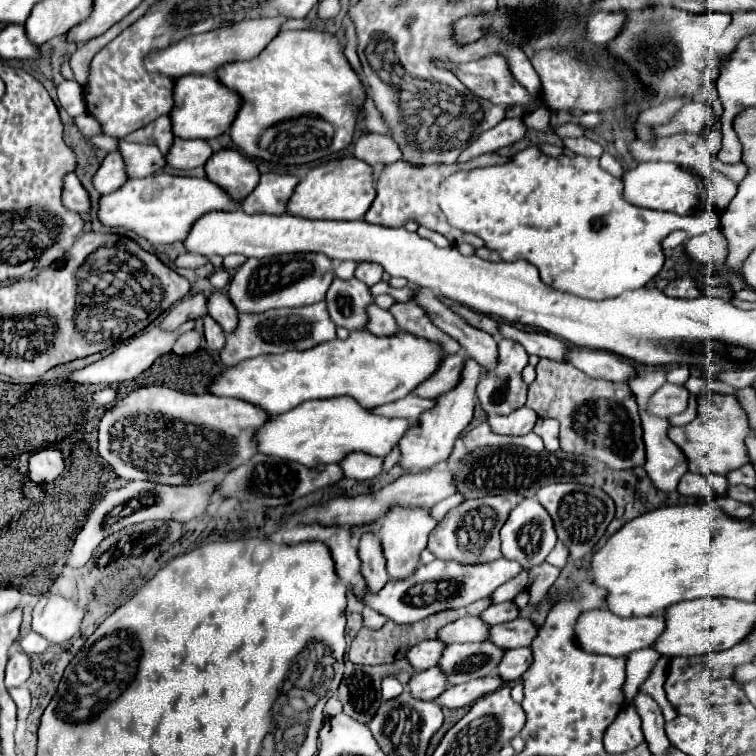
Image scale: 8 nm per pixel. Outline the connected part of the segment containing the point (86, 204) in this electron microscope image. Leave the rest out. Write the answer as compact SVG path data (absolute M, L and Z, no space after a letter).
M68 174L64 180L64 206L70 210L76 210L78 214L85 220L84 231L91 230L90 224L90 194L88 190L82 186L82 182L78 180L76 174Z

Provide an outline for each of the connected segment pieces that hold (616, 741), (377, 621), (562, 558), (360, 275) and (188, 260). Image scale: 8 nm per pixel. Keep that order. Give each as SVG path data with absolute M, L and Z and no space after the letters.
M626 706L620 710L620 716L610 724L604 734L604 748L610 754L622 754L644 742L640 716L636 716L634 706Z
M370 608L362 610L362 620L364 620L364 626L372 628L372 630L378 630L378 628L382 628L386 624L386 618L380 616L378 612L372 612Z
M556 544L554 546L554 550L548 554L548 558L546 558L546 562L548 564L552 564L552 566L558 566L558 568L562 568L564 564L566 564L566 558L568 558L568 550L564 550L564 544Z
M358 264L356 278L362 280L366 286L372 286L382 280L382 268L376 268L376 264Z
M180 254L176 258L176 266L178 268L200 268L208 262L206 256L200 256L200 254Z

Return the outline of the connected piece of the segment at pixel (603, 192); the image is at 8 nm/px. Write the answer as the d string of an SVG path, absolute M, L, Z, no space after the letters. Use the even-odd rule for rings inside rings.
M528 146L516 152L506 164L456 172L444 180L440 186L440 208L446 214L450 226L476 234L484 240L484 246L498 252L504 262L526 260L540 270L542 280L552 288L590 300L604 300L620 296L626 290L638 290L646 286L662 270L662 240L670 232L686 228L690 230L690 236L696 236L718 228L718 212L714 210L702 210L692 216L678 216L672 212L640 208L624 200L622 188L622 180L602 170L598 158L552 158L542 154L538 148Z

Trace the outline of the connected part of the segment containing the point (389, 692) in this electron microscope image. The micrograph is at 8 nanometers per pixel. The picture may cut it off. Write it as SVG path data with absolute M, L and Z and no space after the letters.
M386 676L382 680L382 698L390 700L392 696L398 696L404 690L404 686L394 678L394 676Z

